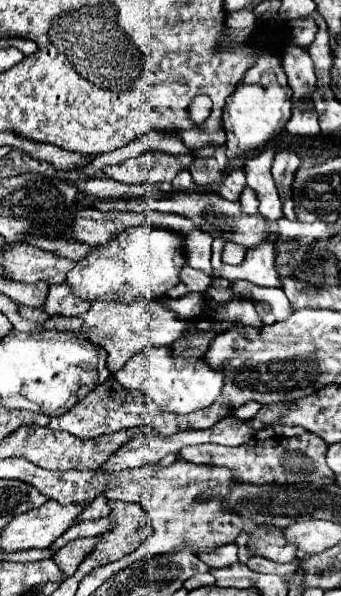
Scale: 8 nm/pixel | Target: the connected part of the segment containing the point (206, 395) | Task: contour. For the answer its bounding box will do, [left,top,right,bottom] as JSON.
[114,329,222,413]

